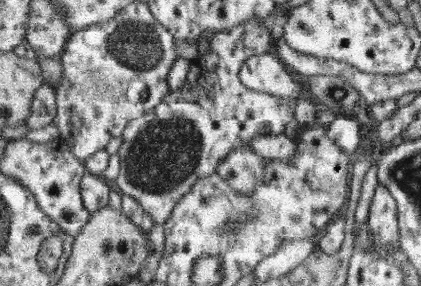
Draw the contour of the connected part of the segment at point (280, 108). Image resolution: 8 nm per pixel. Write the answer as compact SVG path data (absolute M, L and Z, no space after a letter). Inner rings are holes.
M260 18L236 25L228 31L215 31L210 39L211 49L203 56L192 60L188 79L180 89L171 91L166 100L146 116L132 120L123 133L118 149L120 172L117 187L123 196L134 197L146 213L152 215L154 223L165 225L182 196L192 191L194 184L217 172L218 166L234 149L249 145L258 134L278 135L286 131L286 124L297 120L298 100L254 91L242 83L240 72L250 57L273 53L276 40L272 29L258 23Z

